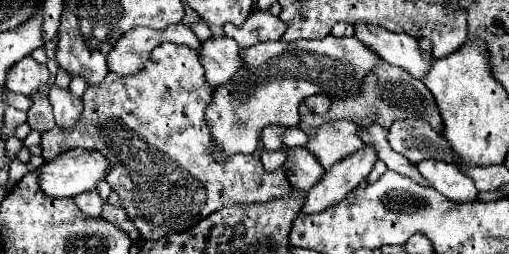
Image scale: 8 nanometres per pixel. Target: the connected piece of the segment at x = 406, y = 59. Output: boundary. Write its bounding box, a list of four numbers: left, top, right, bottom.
[353,23,431,79]

